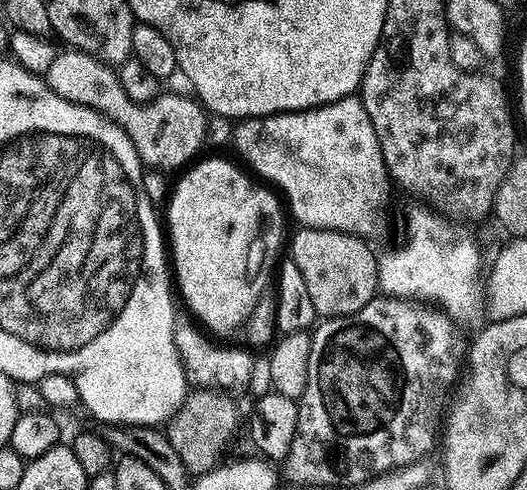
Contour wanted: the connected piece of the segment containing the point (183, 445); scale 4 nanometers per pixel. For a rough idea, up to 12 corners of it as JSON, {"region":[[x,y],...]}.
{"region":[[190,391],[167,435],[190,474],[210,472],[242,427],[228,392]]}

